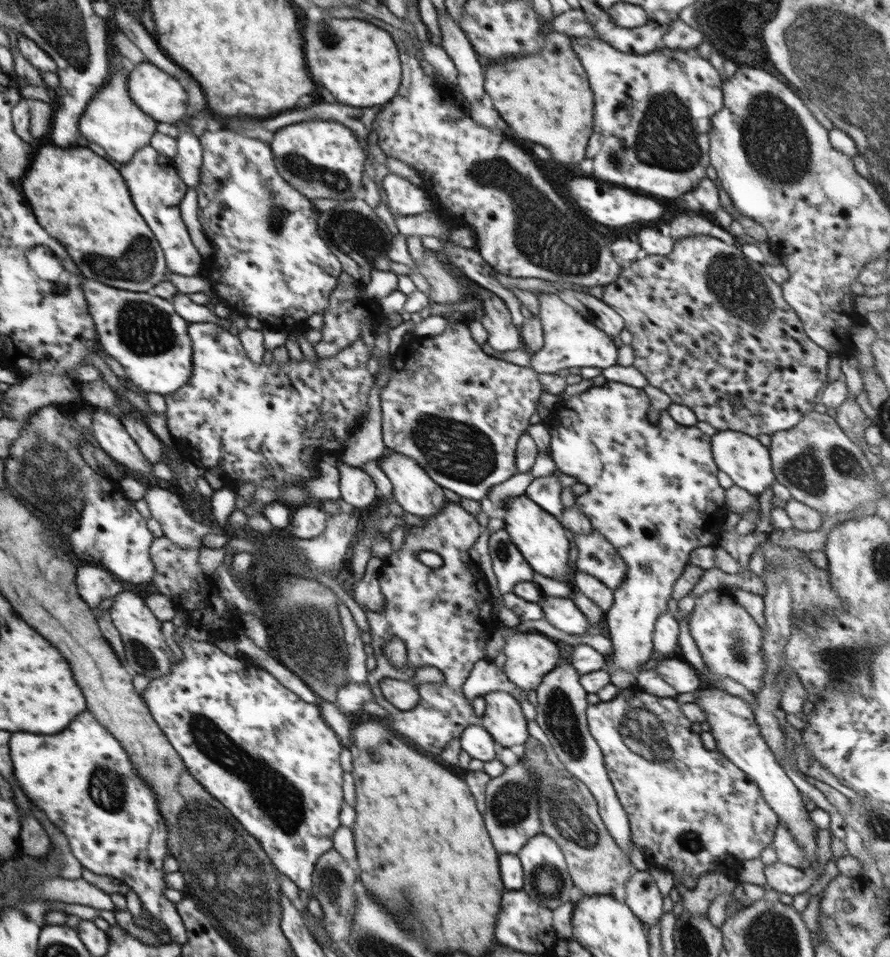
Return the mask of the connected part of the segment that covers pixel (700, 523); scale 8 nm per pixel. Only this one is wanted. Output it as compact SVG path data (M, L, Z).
M606 381L603 385L590 387L583 393L570 396L567 399L560 398L552 411L554 414L560 415L562 420L561 424L556 424L549 431L551 434L551 455L556 463L558 472L561 471L564 474L568 474L568 476L574 476L574 478L577 478L578 483L585 484L588 487L584 494L575 497L575 505L588 517L591 528L599 531L614 546L614 549L618 551L622 561L628 568L627 576L622 581L622 584L613 591L612 607L605 612L610 640L614 647L614 652L608 660L605 660L605 670L608 672L620 670L620 672L637 674L642 670L642 665L645 665L651 659L652 650L654 650L653 634L657 618L673 606L672 594L676 580L680 578L682 572L689 565L689 557L692 551L702 547L698 536L703 531L710 533L712 528L716 528L719 531L724 522L725 514L728 512L725 501L725 489L716 480L719 468L713 459L711 437L704 434L696 425L682 426L678 424L666 409L654 411L650 404L650 399L644 393L644 389L637 389L614 381Z

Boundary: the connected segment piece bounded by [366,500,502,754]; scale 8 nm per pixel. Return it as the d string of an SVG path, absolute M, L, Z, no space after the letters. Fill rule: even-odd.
M447 500L443 509L436 515L426 517L424 525L412 525L412 532L408 532L406 540L402 544L400 550L392 552L391 555L384 558L381 563L378 582L384 601L385 607L381 611L366 610L368 624L370 624L370 634L372 637L371 646L374 650L374 658L376 658L376 669L369 672L367 682L372 689L373 700L390 712L390 718L386 718L388 726L394 732L398 732L400 736L404 736L406 740L410 740L412 744L420 746L426 752L432 754L440 754L452 740L461 736L462 731L470 725L478 725L478 717L472 709L472 701L464 696L463 686L466 679L470 677L472 669L476 662L485 659L485 646L490 640L492 632L502 624L499 616L494 614L492 605L491 590L485 574L481 568L471 558L468 550L474 547L477 538L480 537L480 525L477 518L470 514L462 505ZM421 551L434 552L444 561L440 568L428 568L420 563L416 555ZM392 638L400 638L406 646L406 656L408 663L406 668L394 668L384 656L382 648L387 640ZM430 666L437 668L445 677L444 683L423 683L418 684L417 693L419 701L414 708L410 710L400 710L392 704L381 691L380 683L384 678L392 678L394 680L411 681L416 671L422 667Z

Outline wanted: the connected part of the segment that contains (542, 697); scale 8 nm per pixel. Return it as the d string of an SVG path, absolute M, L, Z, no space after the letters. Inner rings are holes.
M570 659L561 660L562 662L558 663L556 668L547 676L544 676L542 682L538 685L538 706L536 707L537 715L535 720L550 740L550 744L554 748L554 754L564 764L564 768L590 789L596 799L599 815L608 832L624 851L624 854L629 857L631 825L609 779L601 748L590 734L586 714L590 705L586 701L587 693L580 684L580 674L572 667Z

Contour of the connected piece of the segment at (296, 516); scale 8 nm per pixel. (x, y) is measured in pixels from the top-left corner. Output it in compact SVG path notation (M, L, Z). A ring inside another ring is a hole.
M313 504L292 509L291 533L298 539L312 539L320 536L328 524L327 513Z

